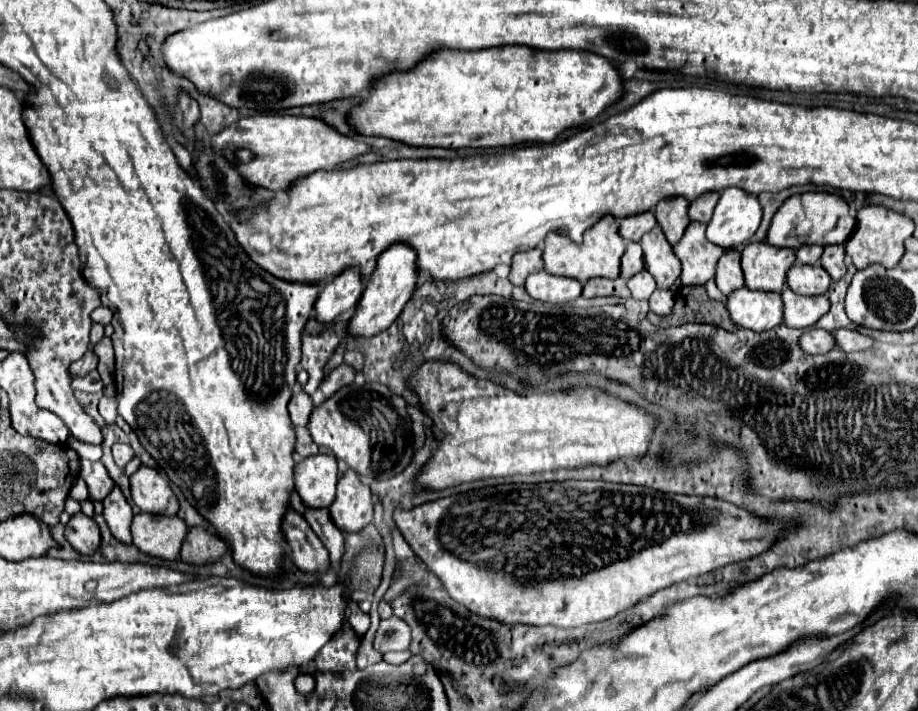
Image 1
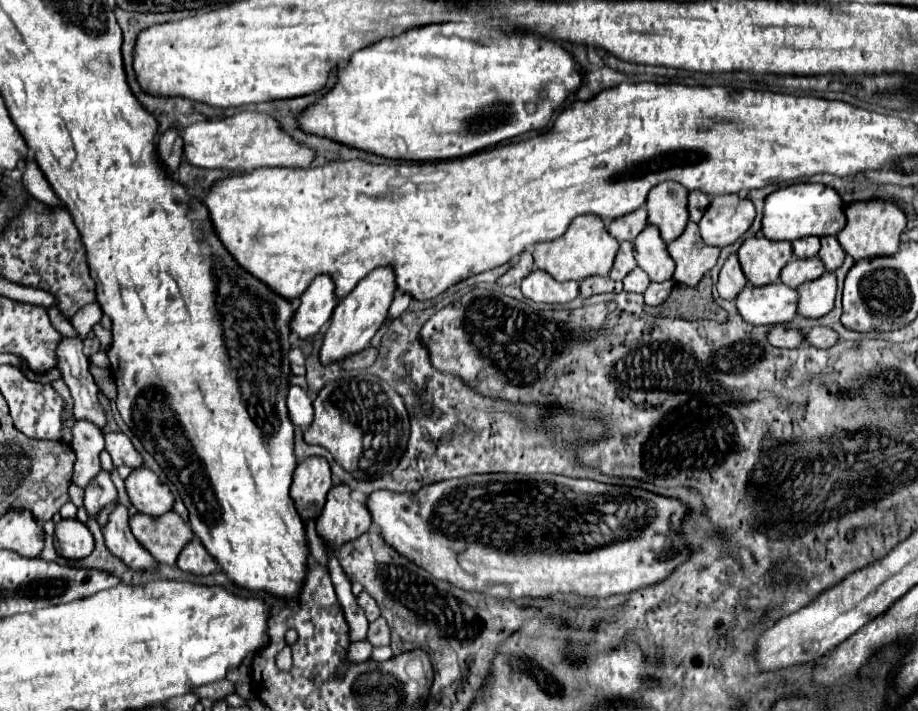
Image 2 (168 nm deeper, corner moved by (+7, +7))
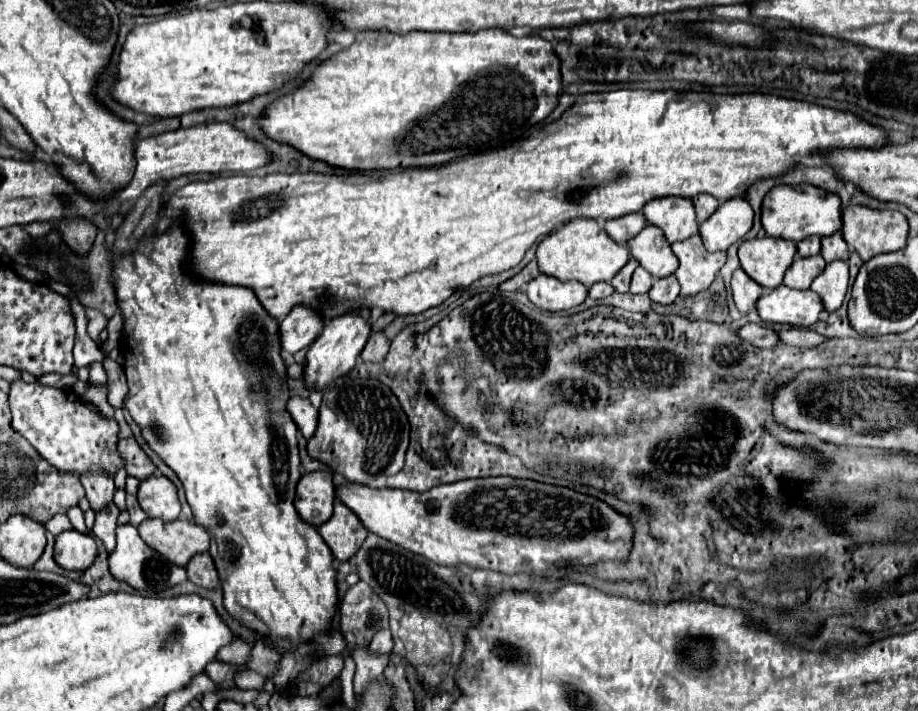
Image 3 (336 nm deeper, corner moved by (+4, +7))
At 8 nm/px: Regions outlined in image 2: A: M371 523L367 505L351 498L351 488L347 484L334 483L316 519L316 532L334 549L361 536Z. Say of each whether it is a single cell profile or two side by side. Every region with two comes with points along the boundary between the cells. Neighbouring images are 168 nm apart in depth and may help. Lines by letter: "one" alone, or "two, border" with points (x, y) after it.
A: one

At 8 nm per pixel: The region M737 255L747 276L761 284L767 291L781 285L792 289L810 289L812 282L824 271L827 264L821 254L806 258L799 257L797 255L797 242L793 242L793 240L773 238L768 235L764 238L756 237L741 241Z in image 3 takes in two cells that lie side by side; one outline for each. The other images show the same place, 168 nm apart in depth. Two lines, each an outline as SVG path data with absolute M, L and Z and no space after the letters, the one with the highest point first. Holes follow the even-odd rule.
M773 238L745 239L737 251L739 263L756 283L770 291L783 285L785 272L797 257L797 242Z
M821 254L806 258L795 257L785 272L783 286L792 289L810 289L812 282L824 271L826 264Z

